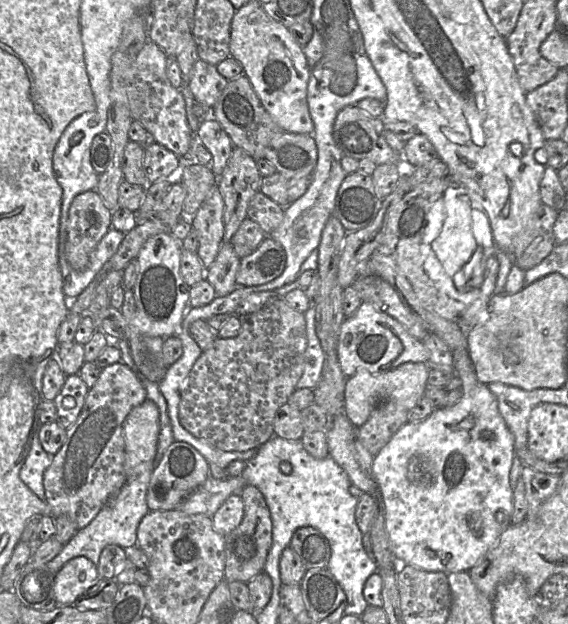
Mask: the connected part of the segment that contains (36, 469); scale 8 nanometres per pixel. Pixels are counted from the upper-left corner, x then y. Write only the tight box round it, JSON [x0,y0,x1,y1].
[19,431,53,500]

